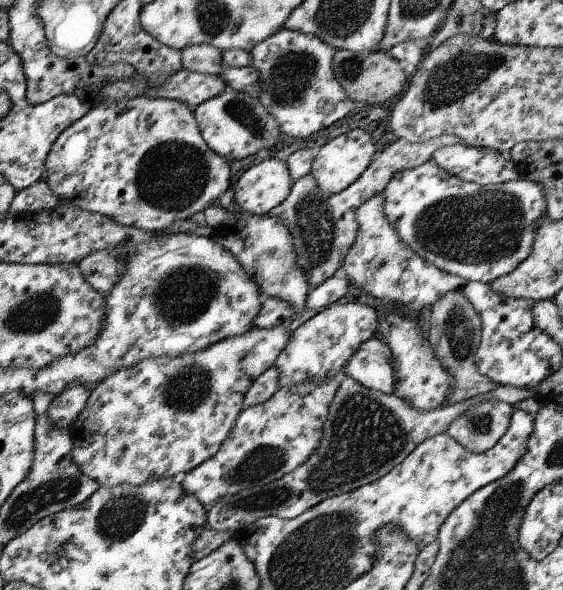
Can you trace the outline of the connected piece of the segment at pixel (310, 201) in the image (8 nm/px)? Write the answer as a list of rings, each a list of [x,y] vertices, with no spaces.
[[[449,135],[424,142],[411,143],[403,139],[397,140],[385,151],[377,153],[373,163],[358,177],[358,180],[339,193],[327,194],[318,186],[318,181],[313,174],[296,179],[287,199],[277,204],[269,214],[279,216],[294,237],[298,264],[310,279],[308,293],[342,271],[346,257],[358,239],[360,225],[356,213],[359,213],[359,209],[366,201],[377,194],[383,194],[397,172],[417,168],[427,160],[431,160],[438,149],[461,143],[464,142],[458,137]]]

